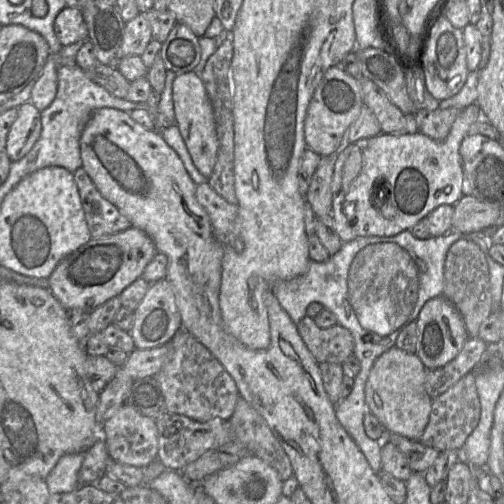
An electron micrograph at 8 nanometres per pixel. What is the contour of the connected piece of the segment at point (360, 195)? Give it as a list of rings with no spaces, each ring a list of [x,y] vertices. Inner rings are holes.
[[[473,103],[473,104],[471,104],[471,105],[469,105],[469,106],[467,106],[467,107],[465,107],[465,108],[464,108],[464,109],[462,109],[462,110],[461,110],[461,111],[460,111],[460,113],[459,113],[459,114],[458,114],[458,116],[457,116],[457,117],[456,117],[456,119],[455,119],[455,121],[454,121],[454,123],[453,123],[453,125],[452,125],[452,127],[451,127],[451,129],[450,129],[450,132],[449,132],[449,134],[448,134],[448,135],[447,135],[447,137],[446,137],[446,138],[445,138],[445,139],[444,139],[444,140],[442,140],[442,141],[437,141],[437,140],[434,140],[434,139],[432,139],[432,138],[430,138],[430,137],[428,137],[428,136],[426,136],[426,135],[424,135],[424,134],[423,134],[423,133],[421,133],[421,132],[419,132],[419,131],[417,131],[417,132],[401,132],[401,133],[383,133],[383,132],[382,132],[382,133],[380,133],[380,134],[378,134],[378,135],[376,135],[376,136],[373,136],[373,137],[369,137],[369,138],[362,138],[362,139],[359,139],[359,140],[357,140],[357,141],[355,141],[355,142],[353,142],[353,143],[350,143],[350,144],[344,144],[344,145],[343,145],[343,147],[342,147],[342,148],[341,148],[341,149],[340,149],[340,150],[339,150],[339,151],[338,151],[338,152],[337,152],[337,154],[335,154],[335,155],[334,155],[334,156],[333,156],[333,157],[334,157],[334,170],[333,170],[333,176],[332,176],[332,182],[331,182],[331,192],[332,192],[332,212],[331,212],[331,214],[332,214],[332,217],[333,217],[333,220],[334,220],[334,226],[335,226],[335,229],[336,229],[336,232],[337,232],[337,234],[338,234],[338,236],[339,236],[339,237],[340,237],[340,239],[341,239],[341,241],[342,241],[342,242],[349,242],[349,241],[351,241],[351,240],[354,240],[354,239],[355,239],[355,238],[357,238],[357,237],[361,237],[361,236],[395,236],[395,235],[397,235],[397,234],[399,234],[399,233],[400,233],[400,232],[402,232],[402,231],[404,231],[404,230],[410,230],[410,228],[412,228],[412,227],[413,227],[413,226],[414,226],[414,225],[415,225],[415,224],[417,224],[417,223],[418,223],[418,222],[419,222],[419,221],[420,221],[420,220],[422,220],[422,219],[423,219],[423,218],[425,218],[425,217],[426,217],[426,216],[427,216],[427,215],[428,215],[428,214],[429,214],[429,213],[430,213],[430,212],[431,212],[431,211],[433,211],[433,210],[434,210],[434,209],[435,209],[435,208],[437,208],[437,207],[439,207],[439,206],[441,206],[441,205],[445,205],[445,204],[446,204],[446,205],[455,205],[455,204],[456,204],[456,203],[457,203],[457,202],[458,202],[458,201],[459,201],[459,200],[460,200],[460,198],[461,198],[461,197],[462,197],[462,196],[463,196],[463,195],[464,195],[464,194],[463,194],[463,170],[462,170],[462,158],[461,158],[461,156],[460,156],[460,153],[459,153],[459,150],[460,150],[460,145],[461,145],[461,143],[462,143],[462,141],[463,141],[463,139],[464,139],[464,137],[465,137],[465,136],[466,136],[466,135],[467,135],[467,134],[468,134],[468,131],[469,131],[469,128],[470,128],[470,126],[471,126],[471,125],[472,125],[472,124],[473,124],[473,123],[474,123],[474,122],[476,122],[476,121],[477,121],[477,120],[479,120],[479,119],[481,119],[481,117],[482,117],[482,116],[483,116],[483,115],[482,115],[482,112],[481,112],[481,110],[480,110],[480,108],[479,108],[479,106],[478,106],[478,104],[477,104],[477,103]],[[355,150],[360,150],[360,152],[361,152],[361,154],[362,154],[362,169],[361,169],[361,171],[360,171],[360,173],[359,173],[359,175],[358,175],[358,176],[357,176],[357,177],[356,177],[356,178],[355,178],[355,179],[354,179],[354,180],[353,180],[353,181],[352,181],[352,183],[351,183],[351,184],[350,184],[350,185],[349,185],[349,190],[348,190],[348,191],[347,191],[347,192],[344,192],[344,191],[343,191],[343,188],[342,188],[342,169],[343,169],[343,166],[344,166],[344,163],[345,163],[345,161],[346,161],[346,159],[347,159],[347,158],[348,158],[348,156],[349,156],[349,155],[350,155],[350,154],[351,154],[351,153],[352,153],[352,152],[353,152],[353,151],[355,151]],[[376,188],[379,188],[379,193],[380,193],[380,194],[376,194],[376,196],[374,196],[374,198],[373,198],[373,195],[372,195],[372,196],[371,196],[371,194],[372,194],[372,193],[373,193],[373,192],[374,192],[374,190],[375,190],[375,189],[376,189]],[[388,196],[390,196],[390,199],[391,199],[391,200],[392,200],[392,210],[386,210],[386,209],[381,209],[381,206],[380,206],[380,205],[383,205],[383,204],[384,204],[384,203],[383,203],[383,200],[384,200],[384,199],[386,199],[386,197],[387,197],[387,198],[388,198]]]

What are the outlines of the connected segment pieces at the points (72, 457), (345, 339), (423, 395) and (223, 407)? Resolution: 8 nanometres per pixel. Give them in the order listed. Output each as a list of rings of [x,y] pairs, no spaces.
[[[84,452],[63,455],[45,478],[51,494],[69,493],[79,486],[78,472],[84,459]]]
[[[305,316],[297,329],[308,350],[318,363],[343,364],[354,355],[354,338],[345,327],[336,324],[319,328],[312,317]]]
[[[396,345],[374,362],[365,386],[367,410],[373,413],[388,432],[417,440],[429,422],[433,399],[425,389],[427,368],[416,353],[408,353]]]
[[[181,328],[171,342],[172,352],[169,353],[160,371],[153,376],[160,385],[168,413],[184,415],[199,422],[215,418],[229,419],[239,397],[232,376],[188,331]]]

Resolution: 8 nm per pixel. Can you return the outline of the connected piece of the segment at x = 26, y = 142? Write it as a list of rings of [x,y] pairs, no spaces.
[[[30,101],[17,109],[18,117],[10,128],[5,147],[11,162],[22,159],[32,149],[42,131],[41,112]]]

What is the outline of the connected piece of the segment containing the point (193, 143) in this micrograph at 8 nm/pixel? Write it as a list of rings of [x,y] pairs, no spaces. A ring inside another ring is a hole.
[[[194,72],[179,74],[173,81],[172,99],[176,124],[198,171],[209,178],[218,155],[218,137],[213,107],[202,79]]]

